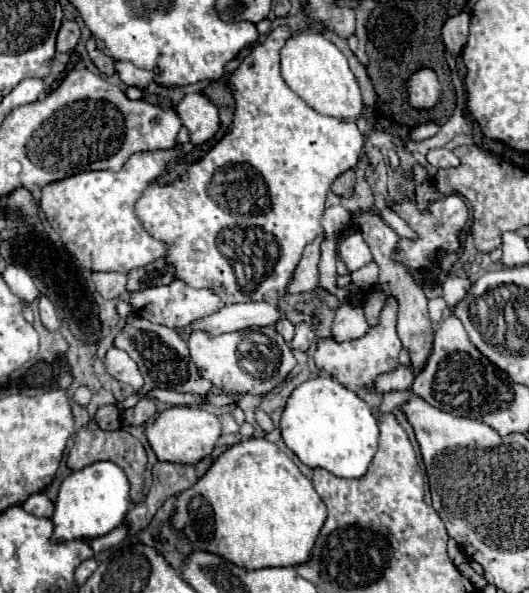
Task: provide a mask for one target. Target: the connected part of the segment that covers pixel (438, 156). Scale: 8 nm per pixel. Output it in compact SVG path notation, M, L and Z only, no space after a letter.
M432 149L428 155L426 155L428 163L442 169L442 167L458 167L458 159L452 151L448 149Z

